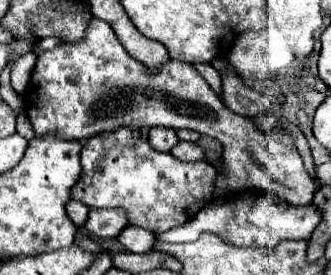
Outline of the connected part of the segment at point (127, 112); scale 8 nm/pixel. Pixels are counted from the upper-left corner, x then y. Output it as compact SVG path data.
M92 18L90 26L88 26L88 30L86 30L86 36L84 36L78 44L58 44L56 48L42 52L42 54L38 56L36 66L34 66L34 72L32 72L32 78L30 78L30 86L28 86L26 92L24 92L24 100L26 100L26 106L24 106L24 108L26 108L26 114L28 114L30 122L32 122L32 126L34 126L36 136L44 136L44 134L50 134L50 132L52 132L52 134L58 132L58 134L60 134L62 138L66 138L66 140L86 140L86 138L90 138L90 136L96 136L96 134L100 134L100 132L110 132L110 130L116 130L116 128L120 128L120 126L130 126L130 128L136 128L136 130L148 130L148 128L152 128L152 126L168 126L168 128L176 128L176 130L178 130L178 128L188 128L188 130L196 130L196 132L200 132L200 134L204 134L204 136L212 136L212 138L220 140L222 146L224 146L224 156L226 156L226 158L224 158L224 168L226 168L226 170L220 174L218 192L264 190L264 192L276 194L278 198L284 198L286 202L290 202L290 204L294 204L294 206L306 206L306 204L312 202L312 198L314 198L314 180L312 180L310 174L304 170L302 158L300 158L300 154L298 154L298 150L296 150L294 146L290 146L290 144L286 144L286 142L272 140L268 132L262 132L262 130L254 124L254 118L238 116L238 114L234 114L230 108L226 108L226 106L222 104L220 96L208 86L208 82L196 72L196 68L194 68L192 64L186 64L186 62L180 62L180 60L168 60L168 62L162 66L162 70L150 72L144 64L136 62L136 60L124 50L124 46L122 46L122 44L118 42L118 38L116 38L112 26L110 26L108 22L104 22L104 20Z

